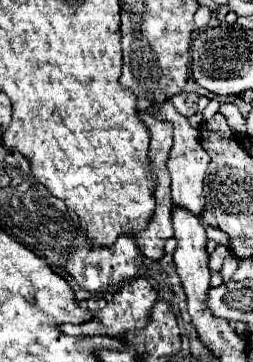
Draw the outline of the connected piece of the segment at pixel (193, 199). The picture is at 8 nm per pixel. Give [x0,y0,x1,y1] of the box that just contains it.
[145,100,209,214]

